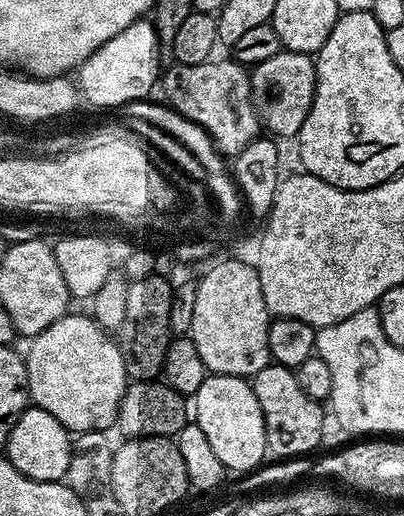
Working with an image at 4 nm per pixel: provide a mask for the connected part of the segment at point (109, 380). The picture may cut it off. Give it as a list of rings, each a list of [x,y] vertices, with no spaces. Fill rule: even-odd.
[[[63,315],[55,323],[48,325],[48,329],[33,336],[29,343],[30,352],[25,352],[24,358],[33,406],[52,413],[52,417],[56,417],[56,421],[60,421],[60,425],[64,425],[71,433],[109,432],[117,424],[118,406],[128,386],[124,357],[117,342],[90,315]]]

